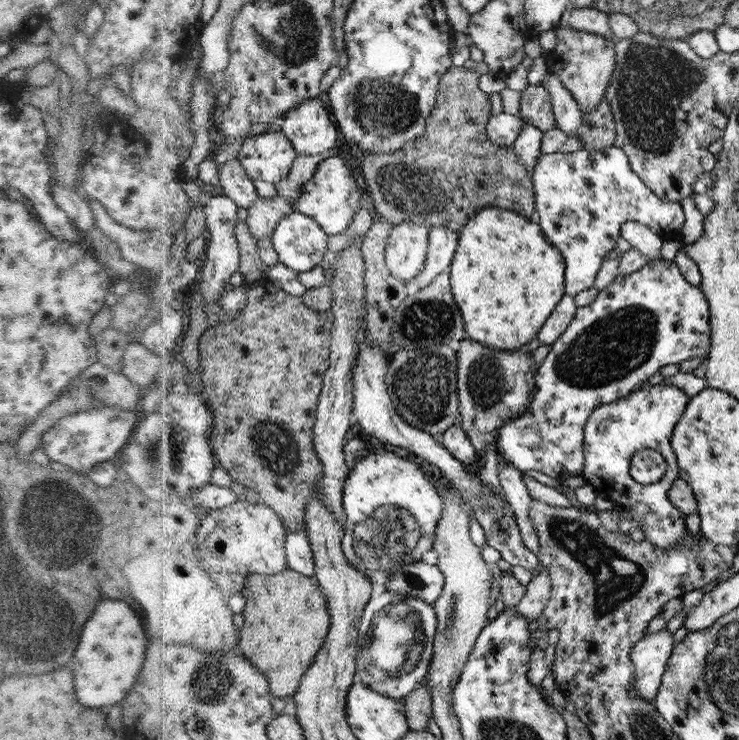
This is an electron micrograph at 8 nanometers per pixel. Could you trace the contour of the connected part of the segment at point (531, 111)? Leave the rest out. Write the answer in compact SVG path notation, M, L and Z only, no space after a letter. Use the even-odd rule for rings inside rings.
M529 85L521 92L519 117L543 134L557 128L549 93L540 85Z

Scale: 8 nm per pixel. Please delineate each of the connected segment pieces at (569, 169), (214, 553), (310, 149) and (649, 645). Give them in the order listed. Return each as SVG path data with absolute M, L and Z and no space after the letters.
M614 145L609 148L604 148L603 150L583 149L577 152L543 154L543 156L540 156L538 165L534 167L531 180L536 196L536 216L534 219L536 223L545 230L545 234L549 237L549 240L562 251L562 256L565 256L566 264L568 265L566 267L566 288L568 289L567 294L570 296L576 296L579 292L585 291L587 288L593 286L597 280L597 274L601 270L601 263L608 257L609 252L615 249L616 241L620 238L621 229L626 222L636 222L650 228L650 230L660 236L663 241L679 241L683 244L682 232L685 224L685 215L682 203L680 201L669 201L668 199L659 197L657 193L633 171L633 167L630 165L624 148L620 149Z
M240 498L238 502L230 506L211 511L210 516L202 522L202 528L197 533L198 553L201 556L202 566L221 584L222 589L229 597L238 594L238 592L244 592L247 580L251 575L278 575L289 568L287 542L290 530L287 528L286 520L281 513L265 502L251 504Z
M325 95L294 108L282 131L293 140L299 155L318 156L332 151L340 140L340 128Z
M666 629L647 635L633 646L632 659L637 668L633 686L639 696L650 704L658 696L662 678L668 670L668 662L676 646L673 634Z

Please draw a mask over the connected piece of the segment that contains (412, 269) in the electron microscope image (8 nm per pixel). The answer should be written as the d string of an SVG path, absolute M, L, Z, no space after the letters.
M407 221L394 226L387 246L387 261L395 278L414 278L426 264L429 230L425 225Z

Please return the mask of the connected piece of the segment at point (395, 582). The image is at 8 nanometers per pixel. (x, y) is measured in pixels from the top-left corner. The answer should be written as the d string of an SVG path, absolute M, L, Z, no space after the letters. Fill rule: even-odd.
M417 561L406 565L387 584L386 591L416 597L433 605L444 591L444 574L436 565Z

